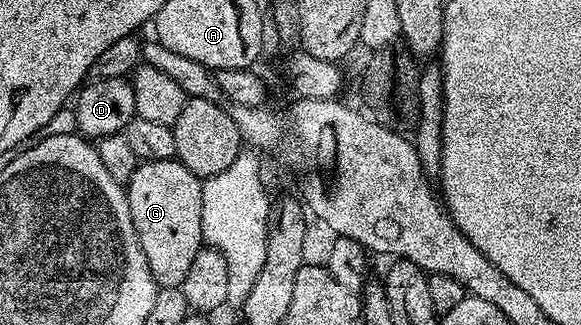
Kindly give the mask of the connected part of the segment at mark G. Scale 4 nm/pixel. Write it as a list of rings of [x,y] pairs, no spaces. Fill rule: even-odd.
[[[152,159],[140,162],[136,167],[133,177],[125,185],[127,200],[129,201],[129,213],[133,217],[133,229],[137,233],[137,241],[145,253],[145,261],[149,261],[149,273],[153,273],[153,281],[156,288],[178,287],[182,288],[185,276],[189,274],[189,268],[193,266],[193,257],[205,245],[203,238],[203,184],[200,179],[178,159]]]

